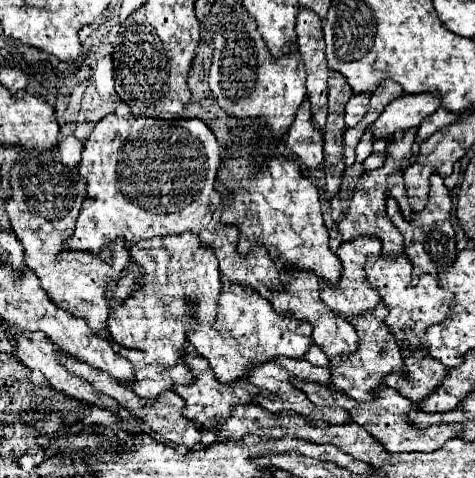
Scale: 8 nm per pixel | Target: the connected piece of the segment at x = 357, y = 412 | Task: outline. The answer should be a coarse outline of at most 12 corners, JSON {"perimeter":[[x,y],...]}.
{"perimeter":[[313,381],[297,389],[315,405],[339,405],[387,451],[439,449],[457,425],[413,429],[415,407],[381,385],[375,401],[357,403]]}

